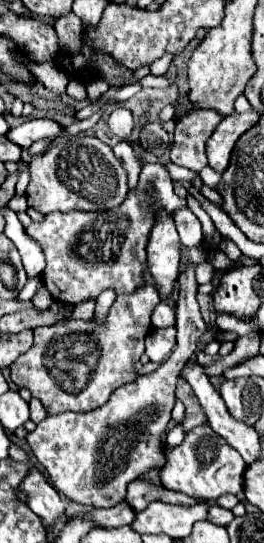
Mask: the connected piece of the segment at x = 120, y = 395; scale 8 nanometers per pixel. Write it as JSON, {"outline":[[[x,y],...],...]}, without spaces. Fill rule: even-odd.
{"outline":[[[182,245],[180,253],[182,253],[182,257],[188,259],[188,265],[182,269],[182,273],[178,277],[178,285],[180,285],[178,309],[176,309],[178,343],[176,343],[174,353],[170,353],[170,357],[154,373],[138,375],[136,381],[132,381],[130,385],[124,385],[124,387],[116,389],[106,405],[102,405],[102,407],[98,407],[94,411],[88,411],[88,413],[48,415],[26,437],[30,447],[32,447],[32,453],[34,453],[36,461],[42,465],[44,473],[50,475],[52,485],[60,493],[66,493],[66,497],[70,497],[72,501],[78,501],[78,503],[84,503],[84,505],[94,505],[94,507],[118,505],[122,501],[122,497],[126,495],[126,485],[130,481],[138,479],[142,473],[146,473],[152,467],[160,469],[164,465],[164,451],[160,447],[160,435],[164,433],[164,429],[166,429],[166,425],[170,421],[170,411],[174,407],[174,389],[176,389],[176,379],[180,375],[180,369],[184,367],[188,357],[194,353],[194,343],[204,333],[210,333],[212,337],[218,337],[222,333],[216,327],[210,327],[210,325],[204,323],[204,319],[200,315],[198,301],[196,301],[198,283],[196,283],[196,275],[194,273],[196,273],[196,265],[198,263],[192,261],[192,259],[206,259],[206,249],[202,245],[196,245],[196,247],[184,247]]]}

